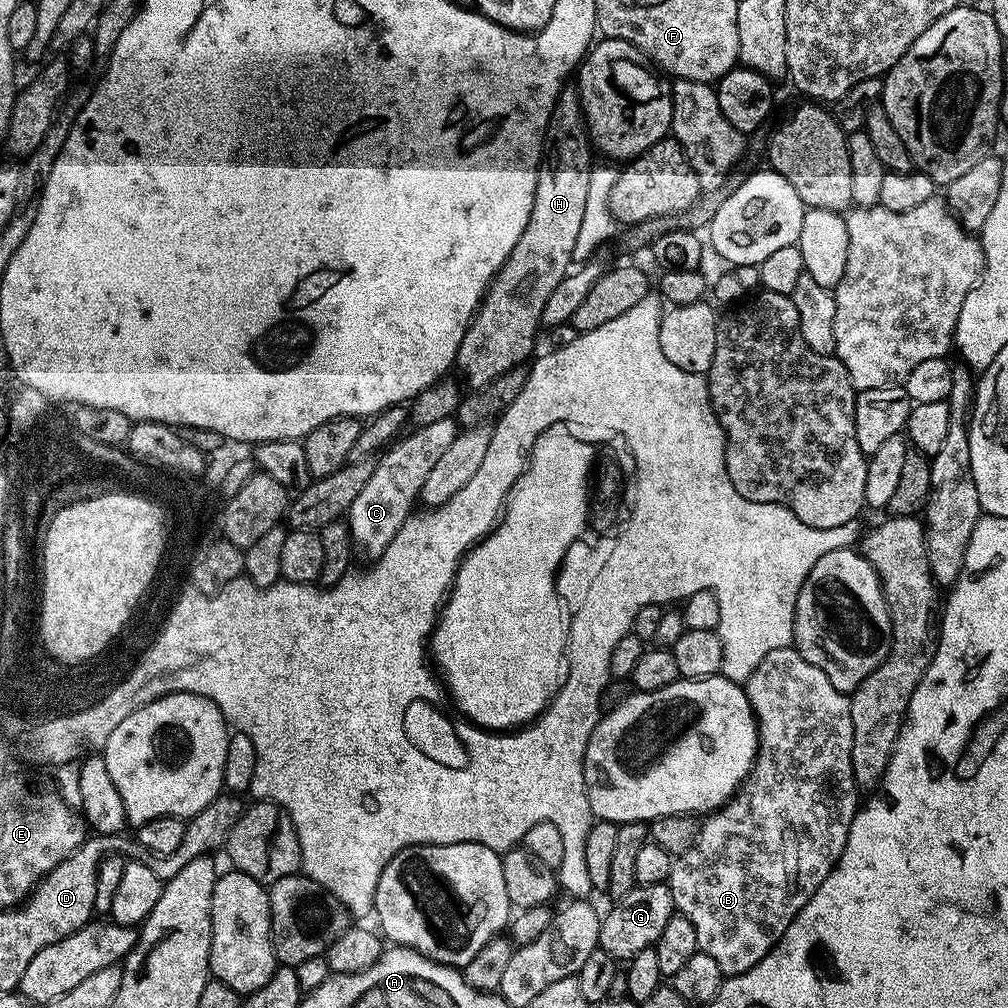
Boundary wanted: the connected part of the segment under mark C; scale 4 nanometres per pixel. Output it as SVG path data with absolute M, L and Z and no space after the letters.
M455 419L439 420L417 427L396 441L383 453L379 463L375 463L370 476L370 482L362 489L362 494L354 498L351 508L346 513L346 523L351 528L352 542L369 558L380 556L386 546L402 530L409 516L413 515L420 499L422 482L438 463L438 458L450 450L454 438L458 434L458 424Z

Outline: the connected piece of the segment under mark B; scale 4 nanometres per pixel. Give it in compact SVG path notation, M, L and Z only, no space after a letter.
M792 646L770 650L770 654L766 654L766 658L762 658L762 662L758 662L758 666L750 674L746 681L746 691L752 713L756 716L756 734L759 740L756 747L756 760L753 761L748 776L732 797L701 823L696 845L686 854L673 859L672 872L666 881L672 895L673 909L679 915L690 918L690 926L694 926L694 938L698 951L702 954L710 954L710 958L714 958L718 970L725 977L740 976L746 970L750 970L776 945L777 940L790 926L790 922L803 910L806 902L818 890L820 883L831 874L836 859L840 857L846 846L848 828L852 824L852 818L856 815L858 807L858 799L856 800L858 785L852 777L854 722L850 718L851 699L845 693L839 692L830 682L830 678L826 678L826 674L818 670L818 666L806 662L806 658L802 658Z

